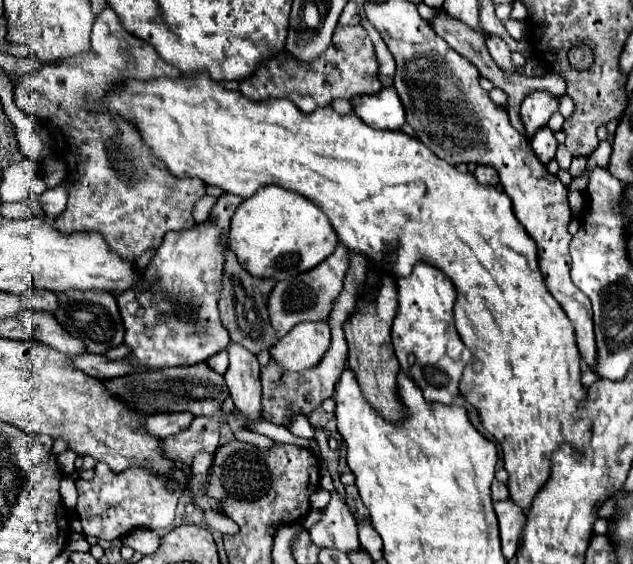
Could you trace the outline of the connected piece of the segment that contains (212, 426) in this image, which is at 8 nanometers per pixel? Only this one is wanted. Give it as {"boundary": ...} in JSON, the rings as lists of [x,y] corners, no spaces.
{"boundary":[[[221,411],[215,417],[197,417],[189,429],[163,439],[165,453],[173,461],[181,461],[183,465],[191,465],[193,455],[197,451],[215,453],[219,445],[219,425]]]}

